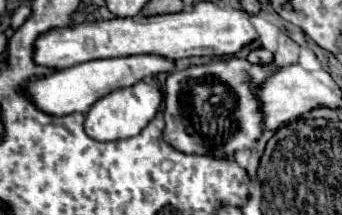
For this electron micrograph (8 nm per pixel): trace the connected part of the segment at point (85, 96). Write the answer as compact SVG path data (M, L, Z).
M150 54L90 60L84 66L72 66L72 68L58 70L50 76L34 78L32 82L26 84L26 92L30 94L34 104L48 114L54 114L54 116L64 116L64 114L72 114L72 112L84 114L96 100L104 98L108 92L132 86L146 76L156 76L158 72L170 72L170 70L174 70L174 62L170 62L162 56L150 56Z

